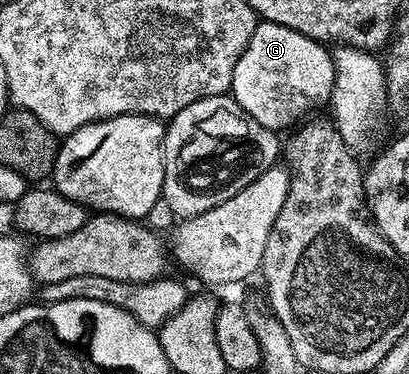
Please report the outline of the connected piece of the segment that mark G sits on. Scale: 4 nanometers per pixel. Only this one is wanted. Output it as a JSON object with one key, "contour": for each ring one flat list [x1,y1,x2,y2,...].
{"contour":[[259,21,256,32,252,32,252,40,248,40,248,48,244,48,240,60,236,60,229,89,236,104,240,104,256,124,275,132,301,123,309,110,325,107,333,92,334,59,331,51,323,43,292,28,263,21]]}

